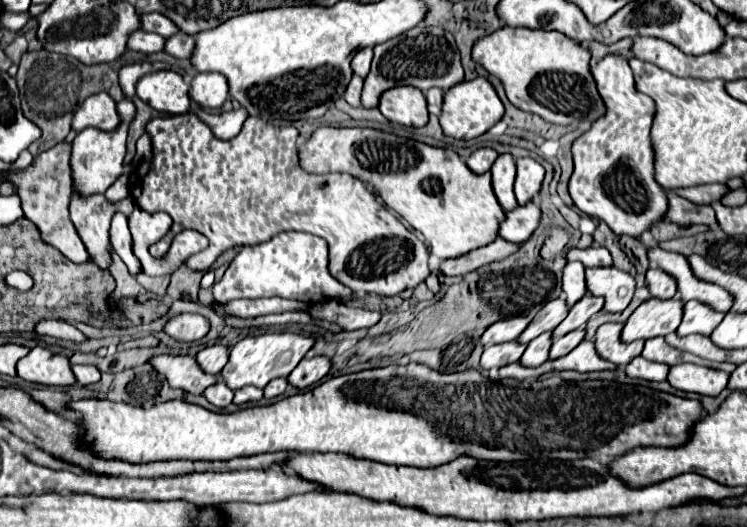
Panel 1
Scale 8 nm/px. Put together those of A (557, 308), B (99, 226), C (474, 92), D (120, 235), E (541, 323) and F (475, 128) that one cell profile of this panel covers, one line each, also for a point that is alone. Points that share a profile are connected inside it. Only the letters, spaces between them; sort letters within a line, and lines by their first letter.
A E
B
C F
D

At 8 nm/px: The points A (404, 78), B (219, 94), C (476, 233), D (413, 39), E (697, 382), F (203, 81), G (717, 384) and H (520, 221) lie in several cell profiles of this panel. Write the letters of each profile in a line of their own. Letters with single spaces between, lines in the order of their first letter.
A D
B F
C
E G
H

